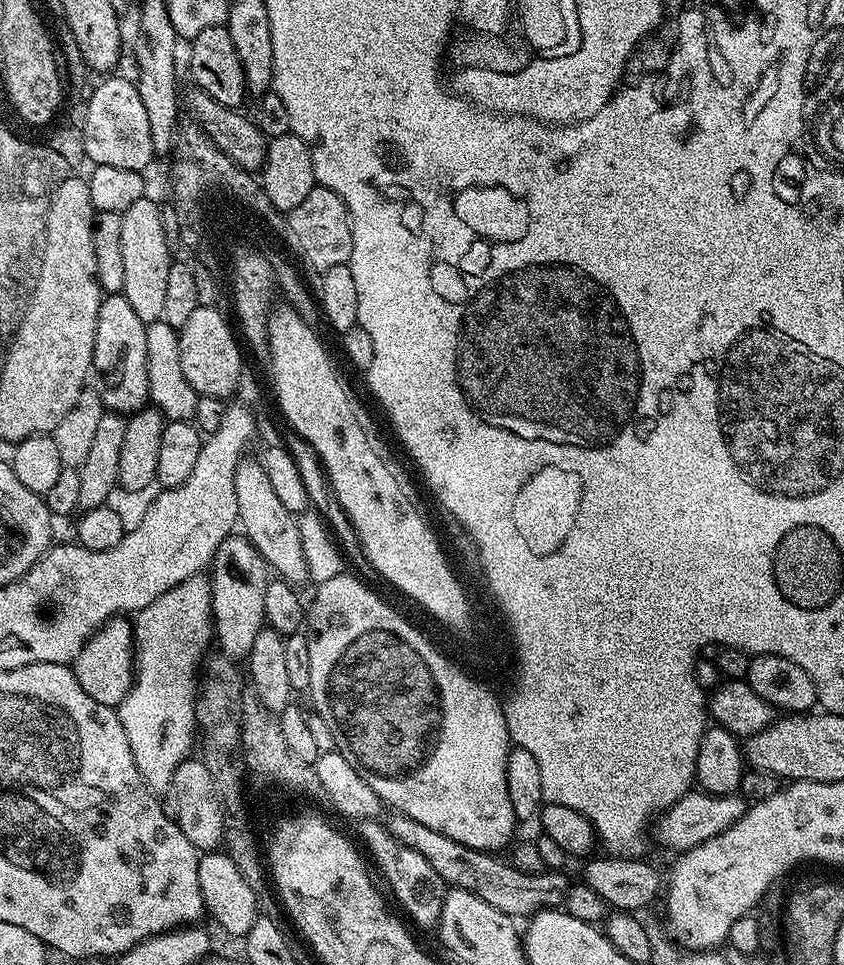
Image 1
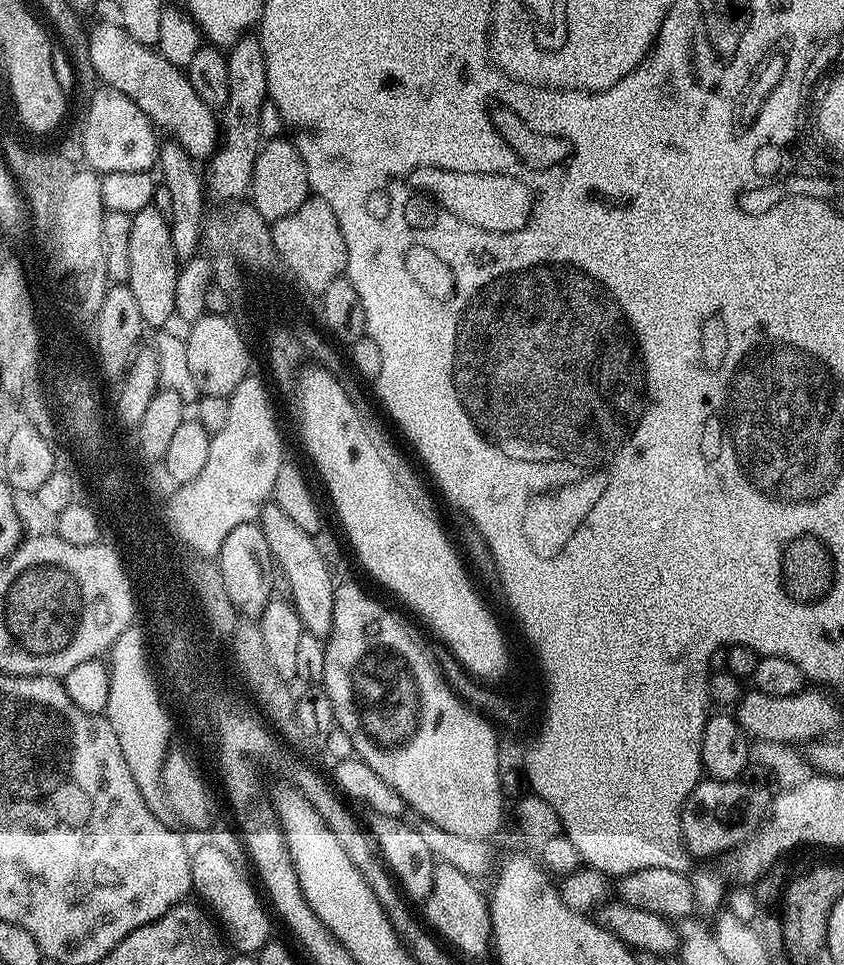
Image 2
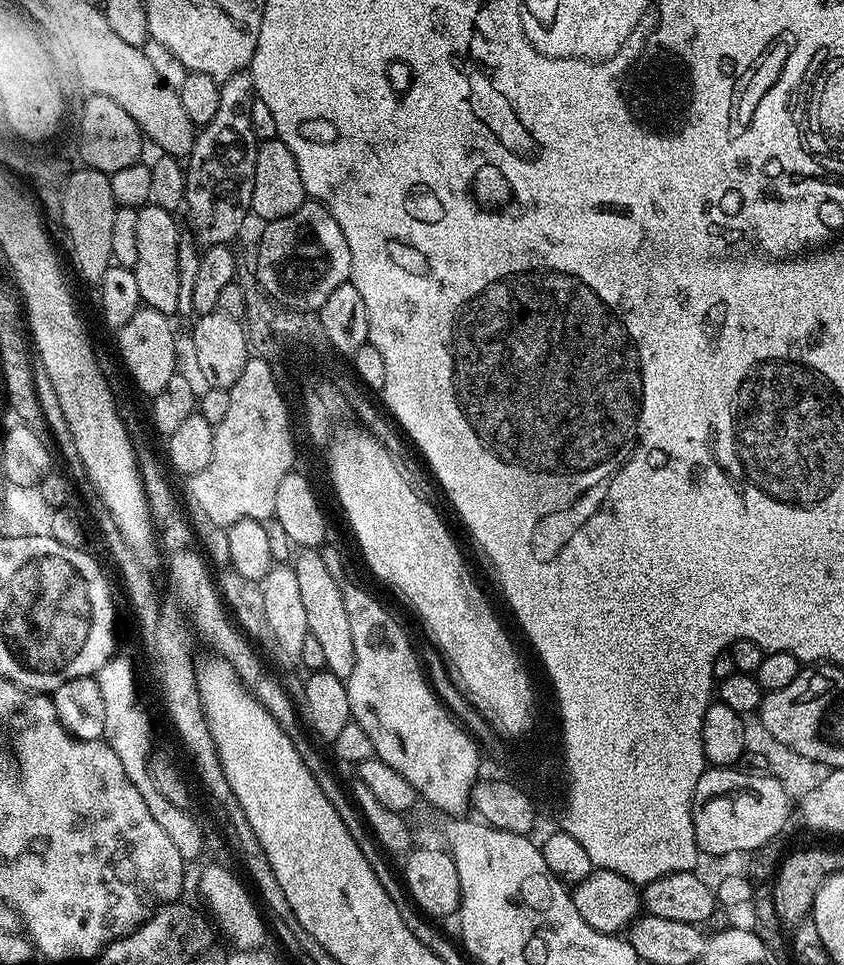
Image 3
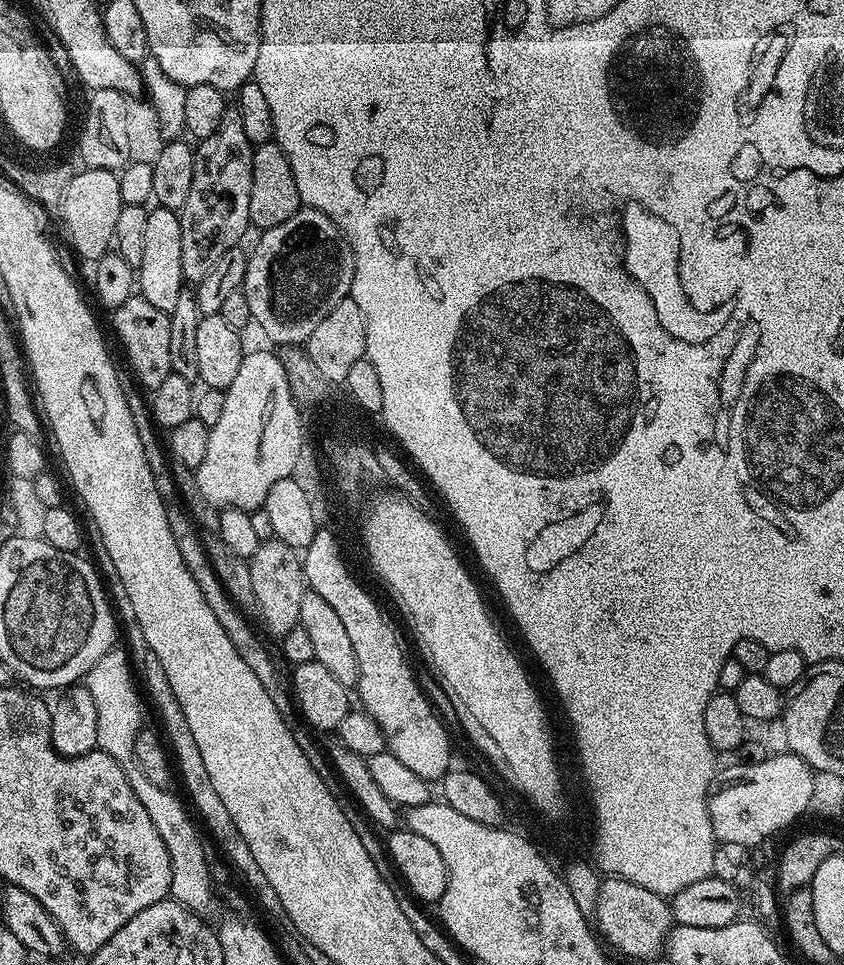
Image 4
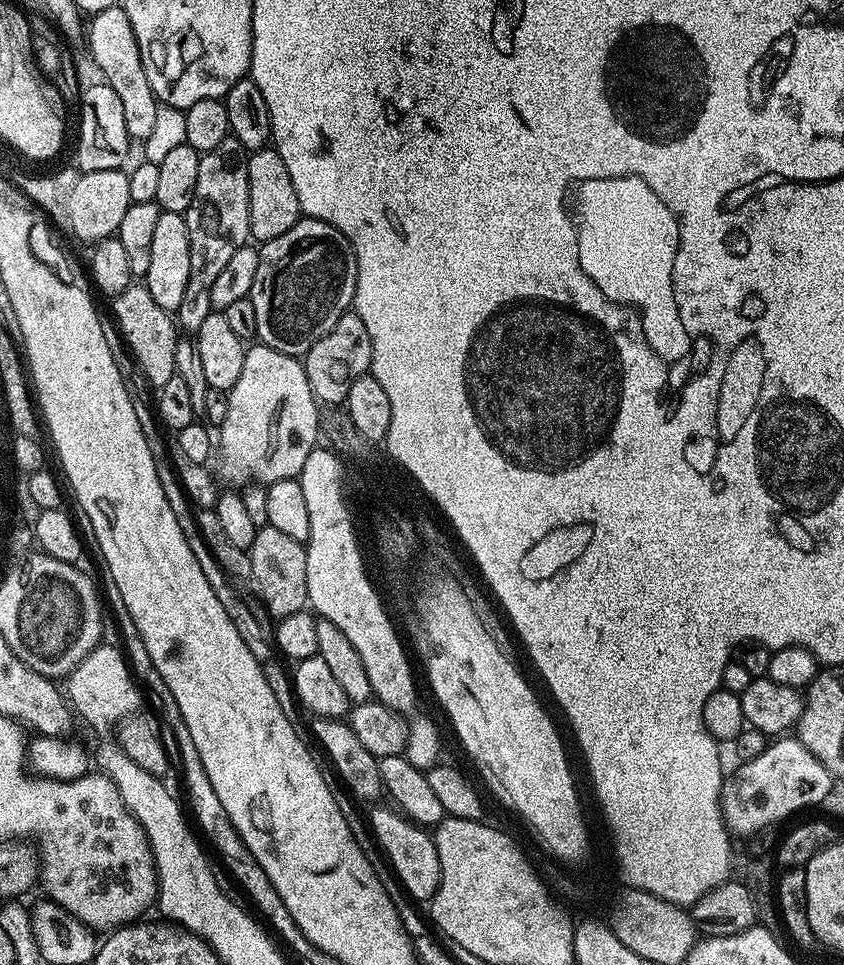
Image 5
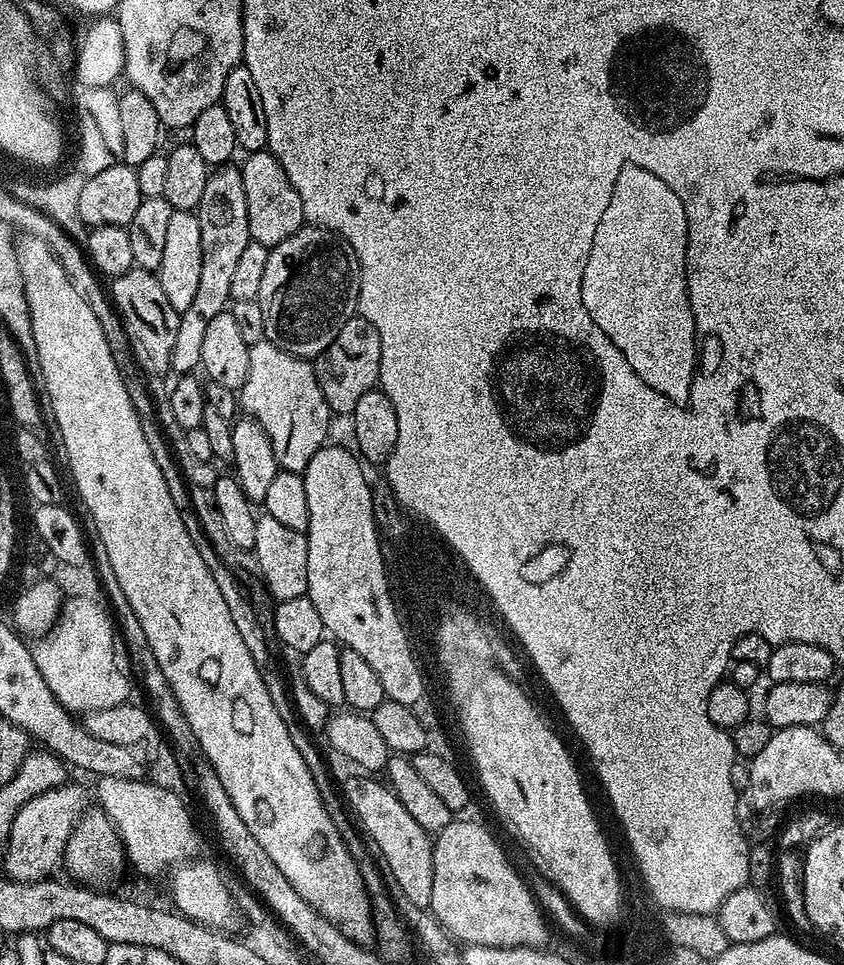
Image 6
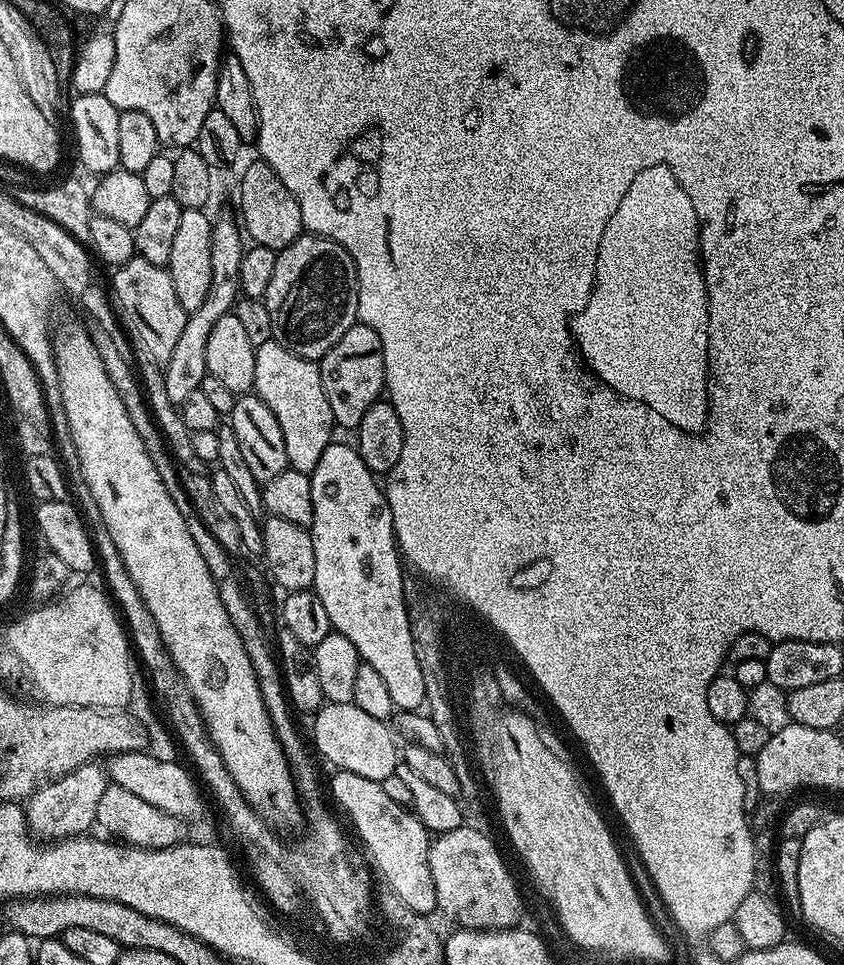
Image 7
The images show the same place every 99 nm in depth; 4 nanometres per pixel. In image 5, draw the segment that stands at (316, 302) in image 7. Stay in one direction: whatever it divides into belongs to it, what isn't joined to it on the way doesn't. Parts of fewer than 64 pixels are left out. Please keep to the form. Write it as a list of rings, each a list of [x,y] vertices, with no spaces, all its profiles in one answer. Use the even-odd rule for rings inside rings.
[[[301,218],[286,234],[263,241],[258,248],[258,271],[254,274],[251,300],[257,318],[259,343],[287,356],[302,358],[331,330],[334,322],[353,307],[356,299],[356,255],[351,242],[333,224]]]

